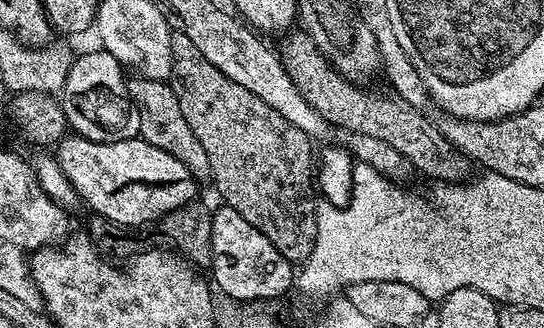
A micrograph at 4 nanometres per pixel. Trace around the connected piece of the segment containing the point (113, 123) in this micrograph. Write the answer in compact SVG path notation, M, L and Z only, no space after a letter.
M102 49L94 50L85 52L80 59L78 56L72 62L69 77L63 86L61 102L67 118L67 126L74 134L85 137L89 141L112 143L113 141L134 139L139 135L141 129L141 117L139 116L139 104L133 101L127 88L128 76L125 74L125 68L117 61L117 57L113 57L113 53Z

